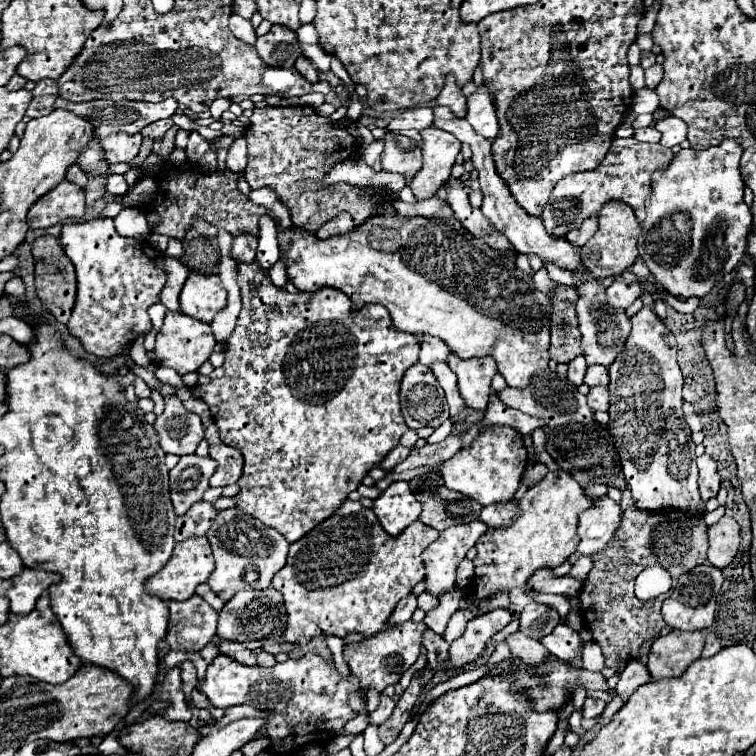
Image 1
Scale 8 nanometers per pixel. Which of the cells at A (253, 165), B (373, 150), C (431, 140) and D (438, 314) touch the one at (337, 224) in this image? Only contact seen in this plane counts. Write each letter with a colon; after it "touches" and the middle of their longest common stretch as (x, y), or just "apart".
A: touches (337, 214)
B: apart
C: apart
D: touches (333, 235)

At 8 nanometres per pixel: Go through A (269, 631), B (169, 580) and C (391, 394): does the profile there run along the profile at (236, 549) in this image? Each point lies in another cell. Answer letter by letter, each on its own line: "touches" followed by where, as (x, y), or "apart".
A: touches (247, 590)
B: touches (212, 555)
C: touches (263, 523)

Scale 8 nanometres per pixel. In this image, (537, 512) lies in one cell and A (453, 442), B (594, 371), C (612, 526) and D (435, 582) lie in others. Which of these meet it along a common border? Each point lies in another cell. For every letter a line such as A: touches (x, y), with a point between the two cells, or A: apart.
A: apart
B: apart
C: touches (577, 527)
D: touches (479, 537)

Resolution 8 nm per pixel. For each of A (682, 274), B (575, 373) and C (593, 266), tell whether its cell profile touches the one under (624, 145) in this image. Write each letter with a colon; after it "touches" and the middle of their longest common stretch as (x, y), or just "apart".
A: touches (651, 186)
B: apart
C: touches (623, 202)

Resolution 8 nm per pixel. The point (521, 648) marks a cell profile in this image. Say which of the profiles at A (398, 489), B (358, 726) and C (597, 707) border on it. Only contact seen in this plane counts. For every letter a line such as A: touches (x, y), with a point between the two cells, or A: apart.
A: apart
B: apart
C: apart

